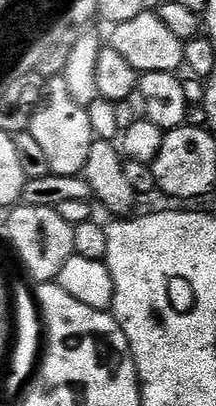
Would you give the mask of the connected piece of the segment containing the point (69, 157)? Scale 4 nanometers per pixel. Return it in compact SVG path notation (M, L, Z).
M62 76L54 77L45 86L45 96L34 106L29 117L29 131L33 139L45 151L49 158L49 167L57 175L78 177L89 159L89 147L96 141L93 127L89 127L87 106L77 103L69 95Z

